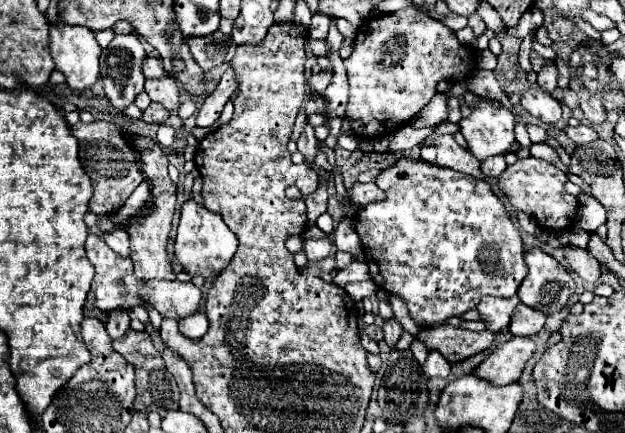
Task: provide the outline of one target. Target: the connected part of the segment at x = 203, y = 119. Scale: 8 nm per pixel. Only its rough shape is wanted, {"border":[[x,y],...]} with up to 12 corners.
{"border":[[229,68],[205,98],[195,126],[211,128],[237,90]]}

